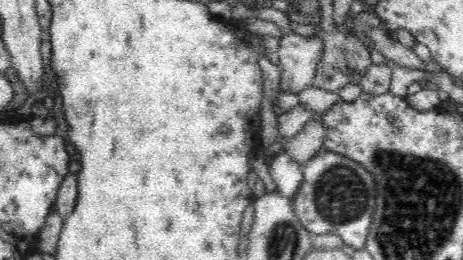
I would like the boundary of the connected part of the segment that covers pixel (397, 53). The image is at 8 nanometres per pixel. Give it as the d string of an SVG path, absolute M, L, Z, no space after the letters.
M371 27L369 38L375 44L386 59L390 59L400 66L410 68L412 70L418 69L424 71L426 62L422 61L412 48L408 48L400 41L394 41L390 38L390 34L382 29Z

